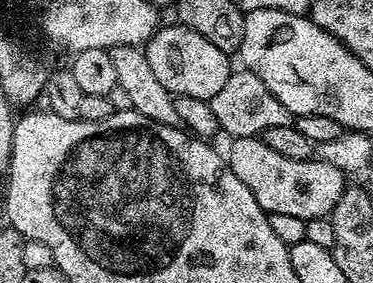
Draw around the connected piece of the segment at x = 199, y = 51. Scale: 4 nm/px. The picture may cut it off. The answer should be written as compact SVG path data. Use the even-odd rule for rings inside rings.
M171 22L167 28L166 25L159 27L144 45L144 51L157 81L174 96L210 101L224 87L224 82L228 82L232 71L231 57L227 53L212 46L212 42L196 34L196 30L188 30L177 22Z

